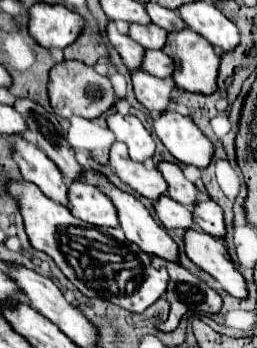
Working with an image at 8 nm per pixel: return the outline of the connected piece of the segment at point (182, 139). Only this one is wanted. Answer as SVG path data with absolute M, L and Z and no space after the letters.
M166 109L152 117L152 127L164 147L184 165L208 167L214 147L208 137L192 123L188 115L180 115L174 109Z

